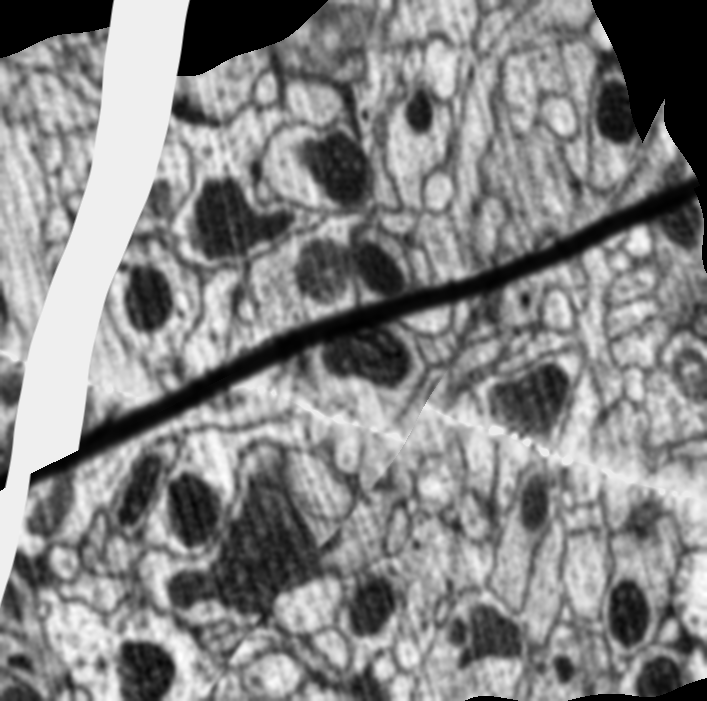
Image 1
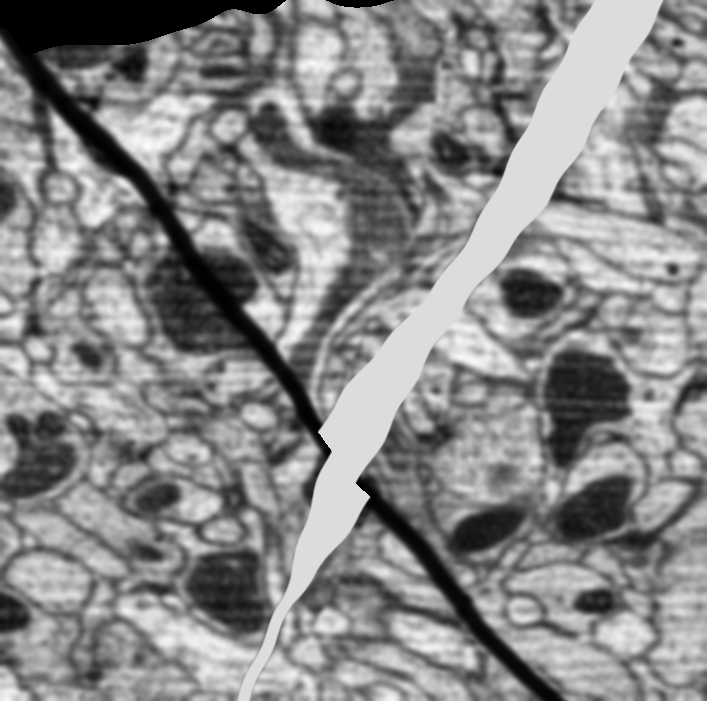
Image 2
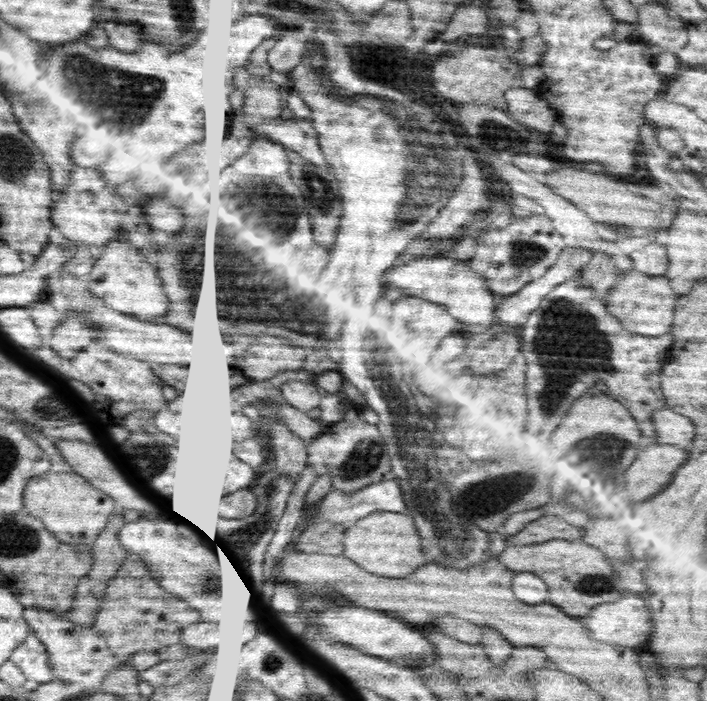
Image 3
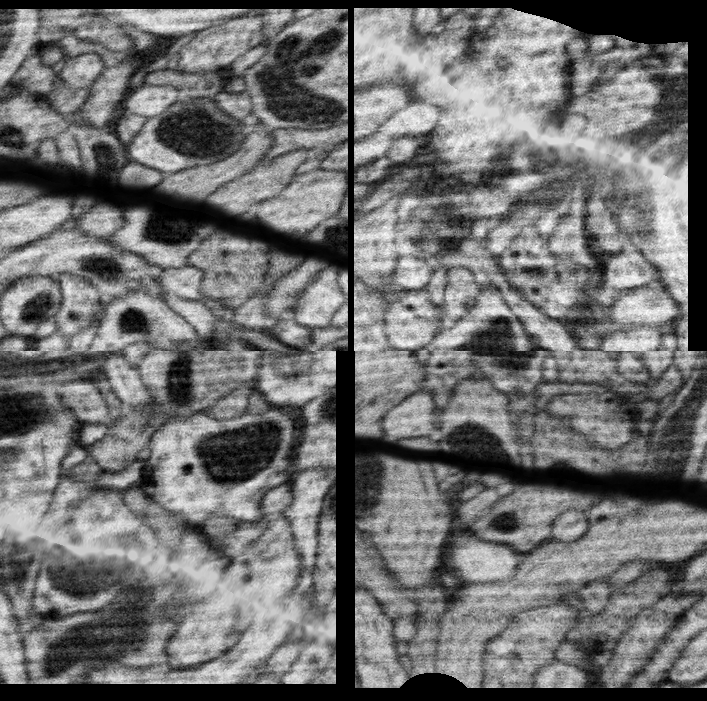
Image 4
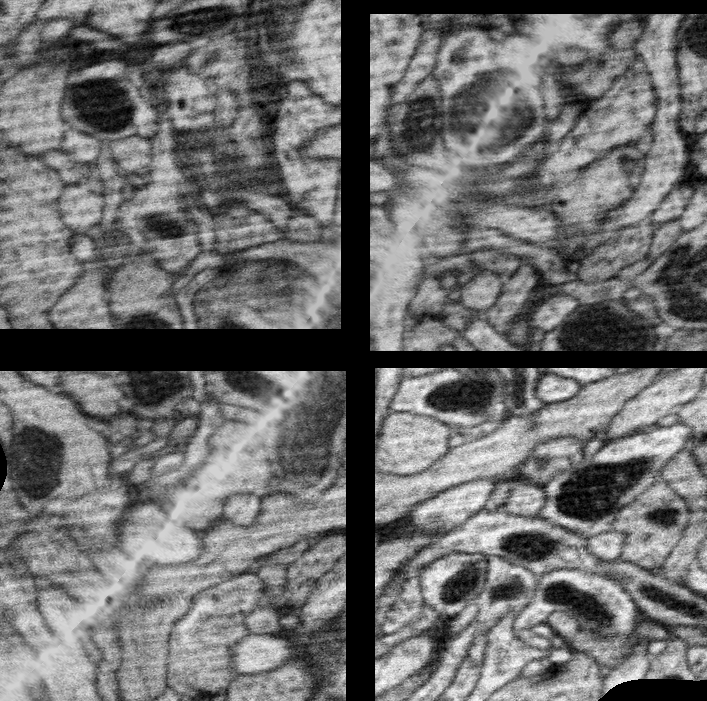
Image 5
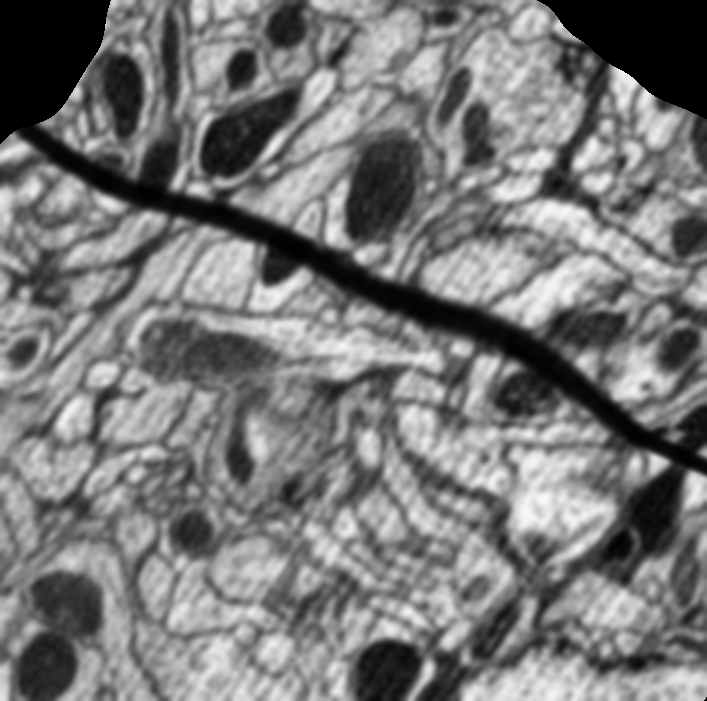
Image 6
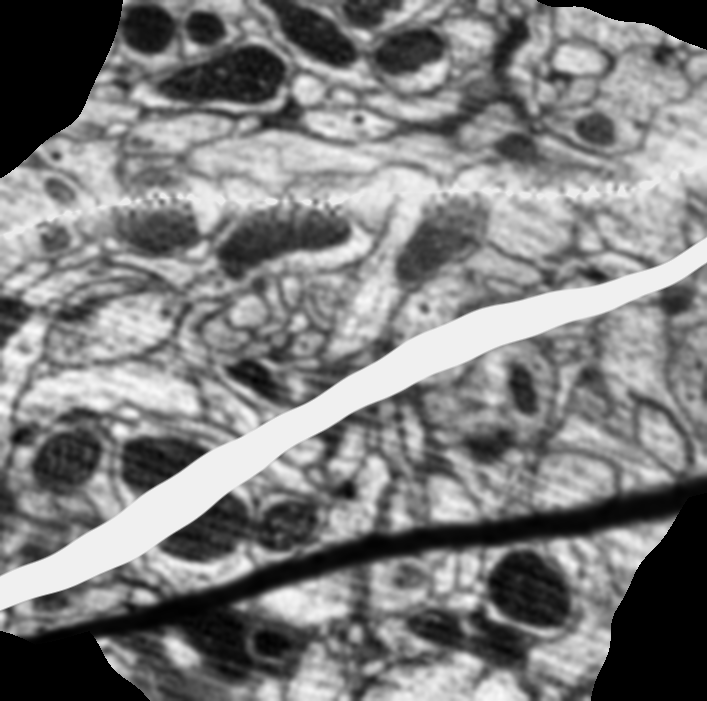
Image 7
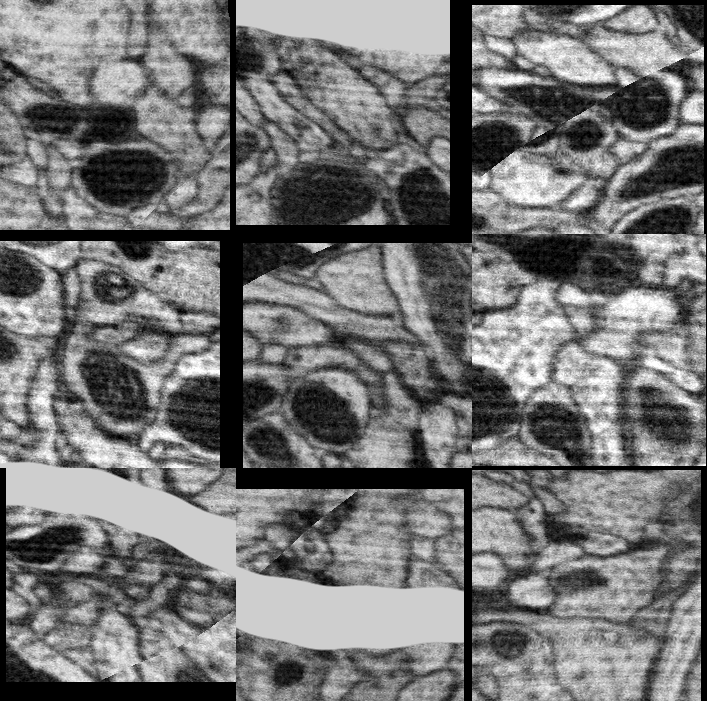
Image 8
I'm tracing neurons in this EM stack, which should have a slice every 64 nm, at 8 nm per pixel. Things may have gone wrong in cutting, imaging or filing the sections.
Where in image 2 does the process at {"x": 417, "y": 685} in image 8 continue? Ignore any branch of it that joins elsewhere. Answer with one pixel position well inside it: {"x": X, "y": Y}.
{"x": 660, "y": 506}

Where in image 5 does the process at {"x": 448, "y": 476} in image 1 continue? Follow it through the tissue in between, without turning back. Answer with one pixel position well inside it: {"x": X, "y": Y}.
{"x": 552, "y": 311}

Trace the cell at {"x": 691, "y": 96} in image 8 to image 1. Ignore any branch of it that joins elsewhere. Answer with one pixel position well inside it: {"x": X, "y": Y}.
{"x": 558, "y": 312}

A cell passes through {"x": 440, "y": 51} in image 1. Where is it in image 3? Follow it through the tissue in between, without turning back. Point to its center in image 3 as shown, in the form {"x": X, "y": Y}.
{"x": 628, "y": 621}

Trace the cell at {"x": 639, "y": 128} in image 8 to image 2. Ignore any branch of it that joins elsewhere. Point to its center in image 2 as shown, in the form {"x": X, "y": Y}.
{"x": 221, "y": 664}

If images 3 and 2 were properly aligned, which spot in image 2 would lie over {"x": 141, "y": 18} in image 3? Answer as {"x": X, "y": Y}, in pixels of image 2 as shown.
{"x": 92, "y": 93}

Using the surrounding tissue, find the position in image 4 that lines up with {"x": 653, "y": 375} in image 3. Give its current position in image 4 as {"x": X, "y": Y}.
{"x": 429, "y": 367}

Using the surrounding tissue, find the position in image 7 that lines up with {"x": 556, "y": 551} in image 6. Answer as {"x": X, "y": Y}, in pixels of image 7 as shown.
{"x": 324, "y": 601}

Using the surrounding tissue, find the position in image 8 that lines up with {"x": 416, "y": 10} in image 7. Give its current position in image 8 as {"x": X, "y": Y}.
{"x": 318, "y": 460}

